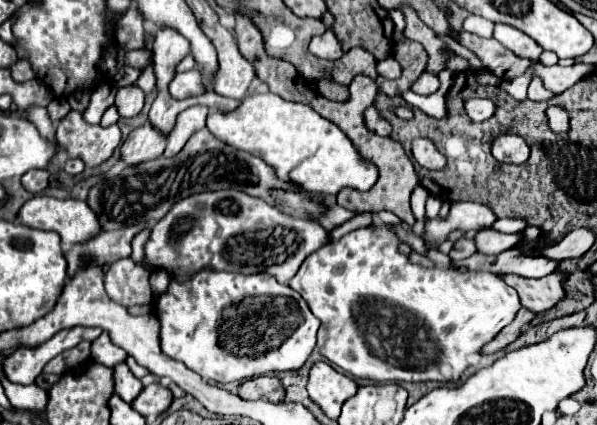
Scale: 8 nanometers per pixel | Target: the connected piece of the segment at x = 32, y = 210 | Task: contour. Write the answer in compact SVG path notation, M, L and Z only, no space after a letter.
M34 196L20 208L18 220L30 228L56 232L60 236L62 244L82 244L86 240L92 240L100 232L98 216L94 214L94 210L88 208L86 202L74 200L74 198L58 200L58 198L50 198L50 196Z

